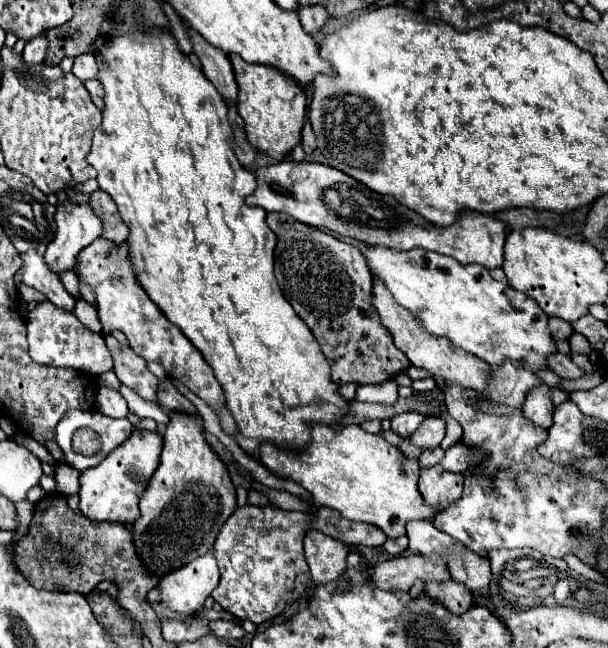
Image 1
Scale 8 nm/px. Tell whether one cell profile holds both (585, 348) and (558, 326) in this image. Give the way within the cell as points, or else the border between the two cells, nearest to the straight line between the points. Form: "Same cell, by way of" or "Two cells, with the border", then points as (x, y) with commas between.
Two cells, with the border (571, 354), (569, 339), (571, 338), (571, 335), (574, 332)

